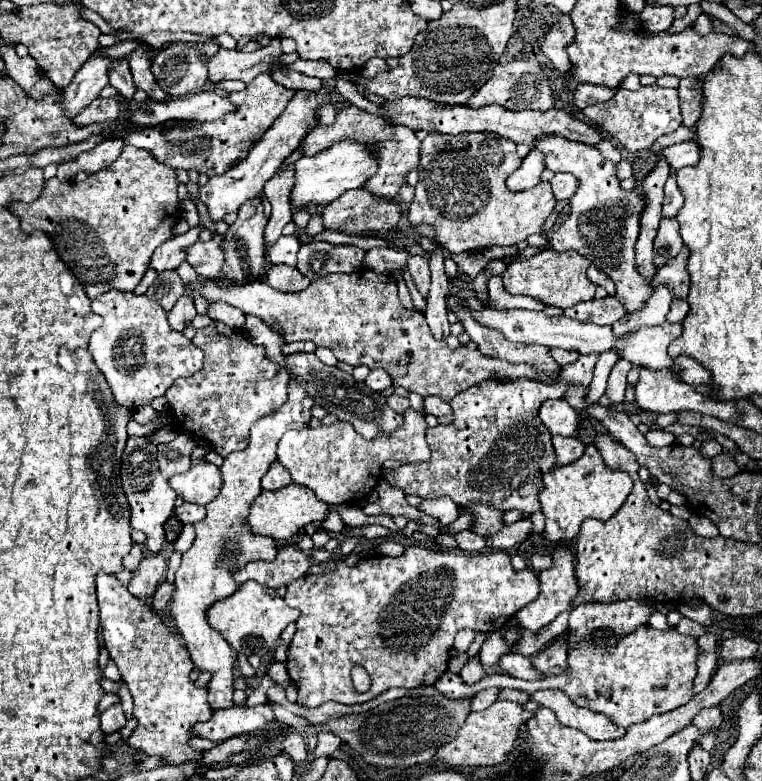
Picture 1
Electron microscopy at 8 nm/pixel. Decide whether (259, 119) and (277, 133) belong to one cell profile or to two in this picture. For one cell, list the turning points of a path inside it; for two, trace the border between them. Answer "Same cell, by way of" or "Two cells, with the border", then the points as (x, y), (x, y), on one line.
Two cells, with the border (248, 150), (252, 149), (254, 144), (258, 143), (258, 140), (261, 140), (261, 137), (268, 131), (268, 128), (284, 113), (295, 91)

